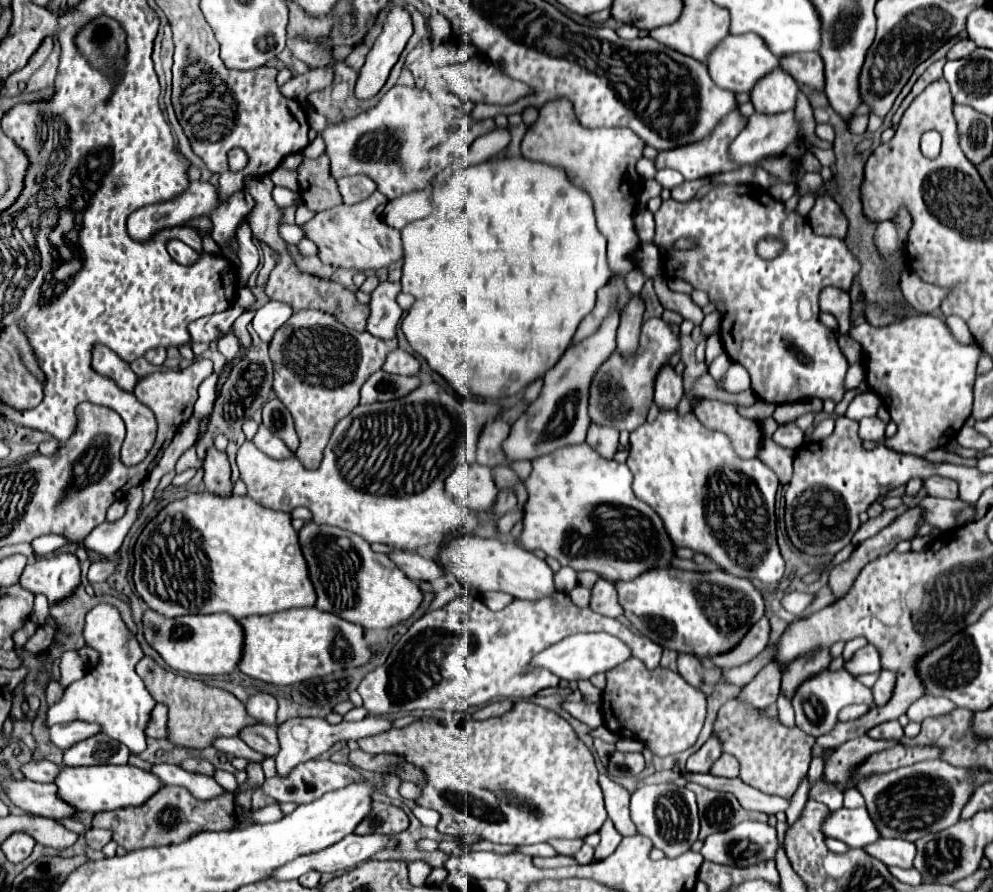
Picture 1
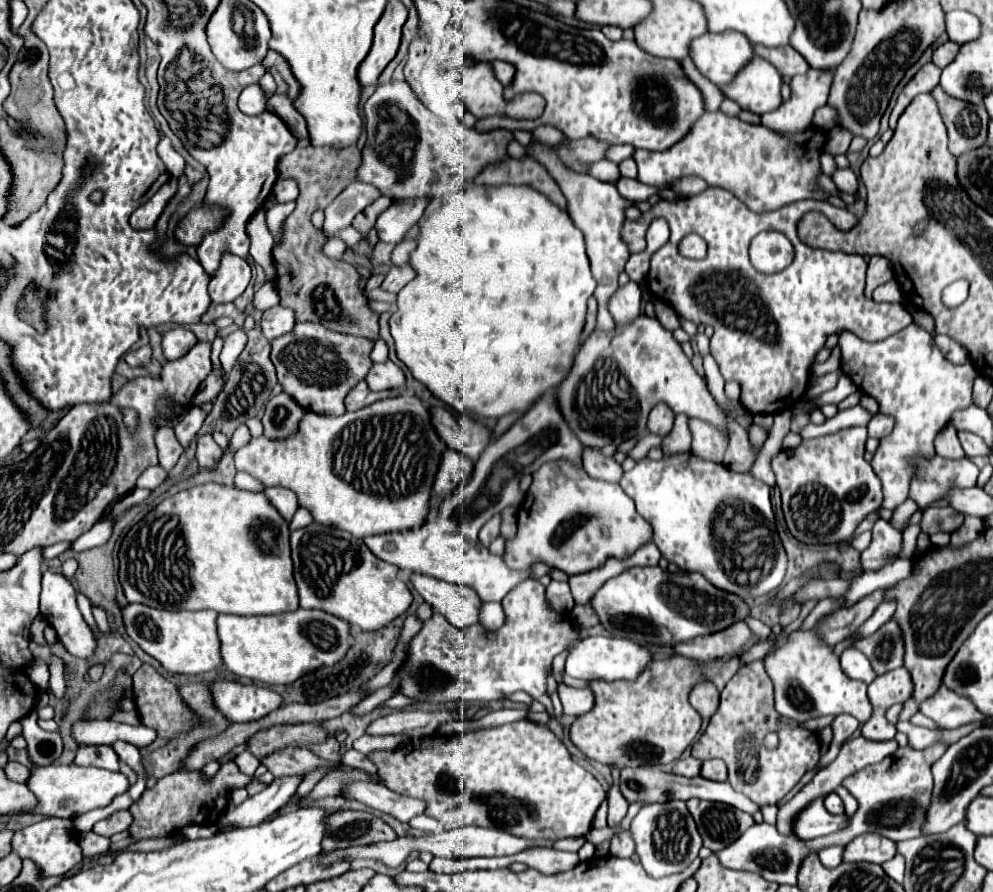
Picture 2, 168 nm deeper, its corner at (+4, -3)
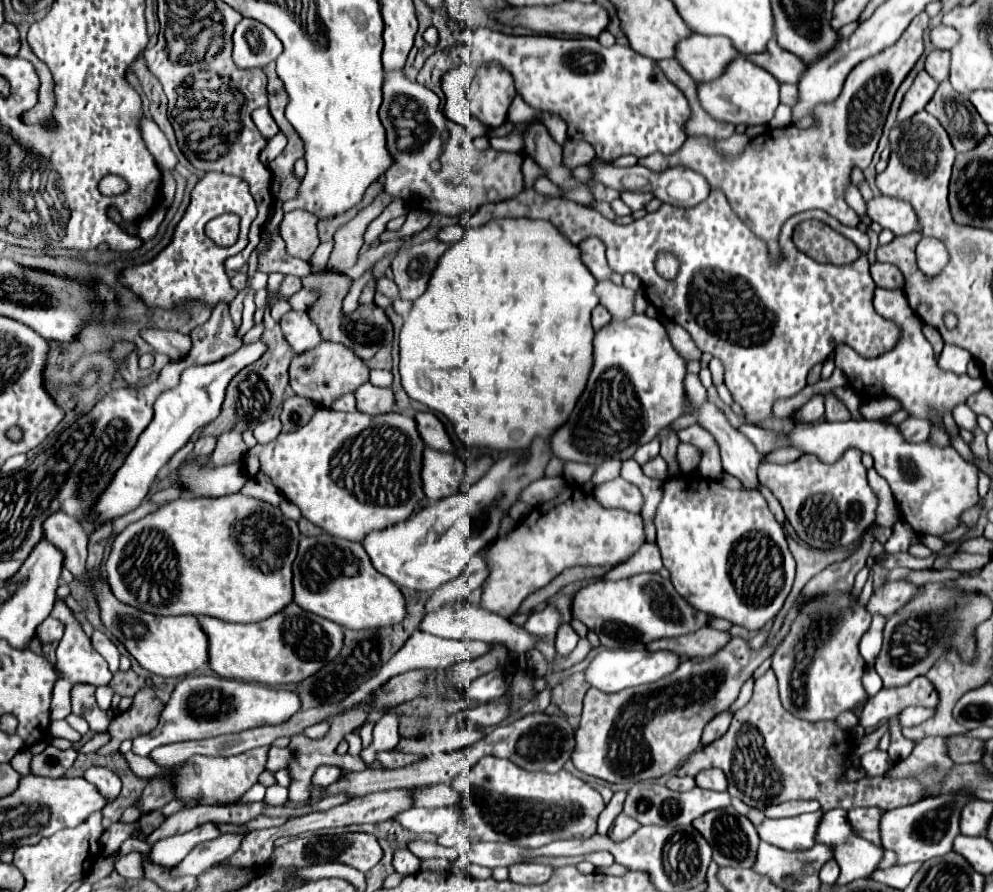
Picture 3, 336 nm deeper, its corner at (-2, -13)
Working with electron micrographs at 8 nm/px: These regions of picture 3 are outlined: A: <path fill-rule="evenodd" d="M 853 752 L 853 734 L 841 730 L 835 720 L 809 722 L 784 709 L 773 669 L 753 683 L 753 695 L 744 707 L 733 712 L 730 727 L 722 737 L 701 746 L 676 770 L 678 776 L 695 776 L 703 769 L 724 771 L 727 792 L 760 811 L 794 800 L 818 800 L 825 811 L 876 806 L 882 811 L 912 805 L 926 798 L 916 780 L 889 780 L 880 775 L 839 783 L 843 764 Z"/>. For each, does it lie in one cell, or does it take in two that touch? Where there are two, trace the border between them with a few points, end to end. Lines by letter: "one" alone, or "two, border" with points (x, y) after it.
A: one

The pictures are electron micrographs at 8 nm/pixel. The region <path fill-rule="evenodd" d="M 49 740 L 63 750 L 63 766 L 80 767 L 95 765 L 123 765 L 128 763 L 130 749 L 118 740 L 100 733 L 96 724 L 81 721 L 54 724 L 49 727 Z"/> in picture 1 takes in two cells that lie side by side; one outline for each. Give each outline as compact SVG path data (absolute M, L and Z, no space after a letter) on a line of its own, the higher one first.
M72 721L54 724L49 727L49 740L54 746L64 751L70 748L70 746L99 733L100 728L96 724Z
M94 734L63 751L63 766L123 765L128 763L130 749L106 734Z

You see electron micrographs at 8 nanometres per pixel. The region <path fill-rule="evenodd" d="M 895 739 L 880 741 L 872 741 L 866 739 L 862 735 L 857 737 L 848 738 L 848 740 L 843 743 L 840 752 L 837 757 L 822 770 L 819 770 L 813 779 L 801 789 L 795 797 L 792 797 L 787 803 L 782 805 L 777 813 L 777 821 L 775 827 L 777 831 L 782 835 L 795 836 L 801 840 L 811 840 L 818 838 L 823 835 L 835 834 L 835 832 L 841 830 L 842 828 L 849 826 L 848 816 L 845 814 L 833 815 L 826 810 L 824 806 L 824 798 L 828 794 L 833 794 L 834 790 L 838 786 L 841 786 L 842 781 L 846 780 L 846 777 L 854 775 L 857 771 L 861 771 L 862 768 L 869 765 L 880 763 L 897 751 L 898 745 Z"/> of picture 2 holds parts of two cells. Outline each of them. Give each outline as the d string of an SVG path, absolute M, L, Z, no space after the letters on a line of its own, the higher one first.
M858 735L857 737L848 738L848 740L843 743L840 752L837 757L828 765L828 767L824 767L822 770L819 770L813 779L801 789L795 797L792 797L787 803L782 805L777 813L777 821L775 827L777 827L777 831L782 835L791 835L793 836L793 822L794 819L797 818L797 815L801 814L802 810L805 810L809 803L814 802L814 799L817 798L825 798L828 794L833 794L834 790L838 786L841 786L842 781L846 780L846 777L850 777L850 775L854 775L857 771L861 771L862 768L867 767L869 765L880 763L885 759L897 751L898 745L895 739L880 741L875 740L872 741L870 739L866 739L862 735Z
M817 798L794 819L793 836L801 840L811 840L823 835L835 834L846 826L849 826L848 816L833 815L826 810L824 799Z

